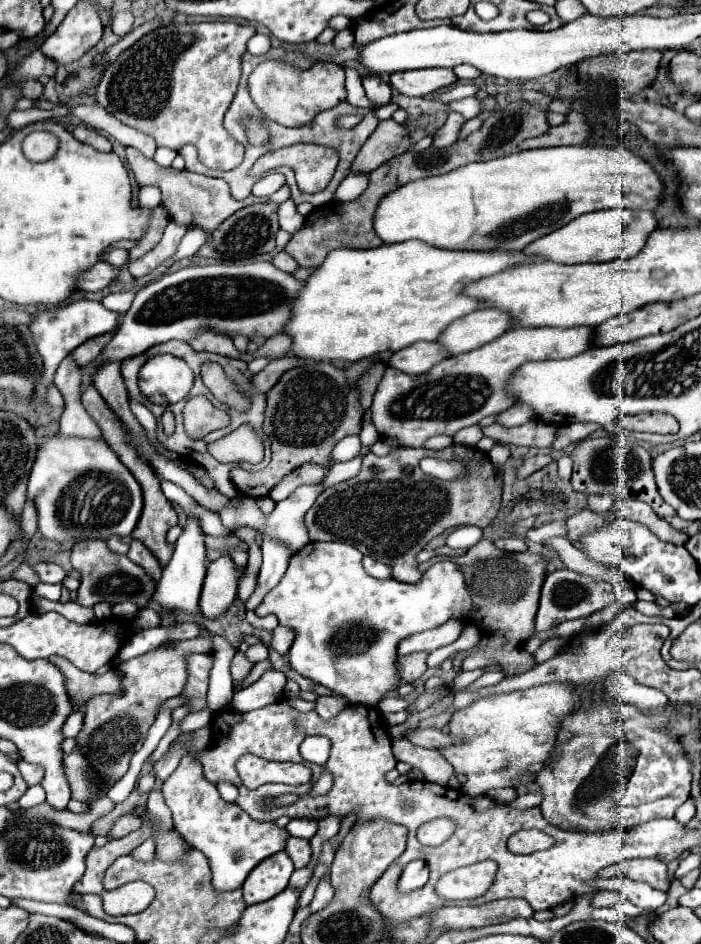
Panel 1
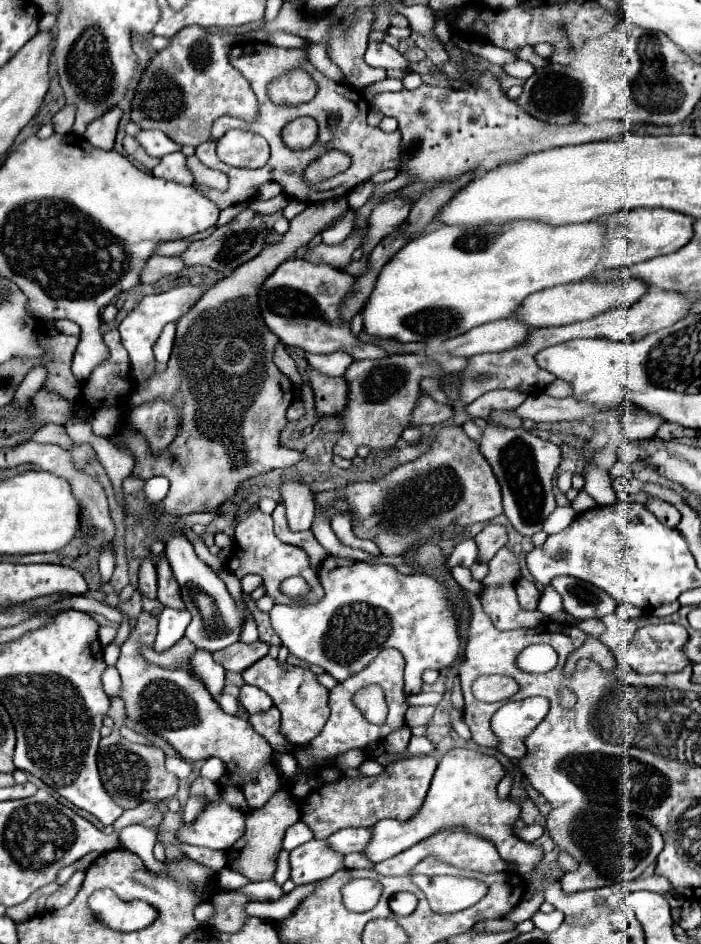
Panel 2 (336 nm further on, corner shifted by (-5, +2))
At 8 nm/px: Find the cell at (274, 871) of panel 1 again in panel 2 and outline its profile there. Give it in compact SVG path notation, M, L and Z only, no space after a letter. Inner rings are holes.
M312 839L294 851L290 851L292 873L290 879L296 885L306 885L312 881L326 879L344 867L344 855L334 851L326 839Z

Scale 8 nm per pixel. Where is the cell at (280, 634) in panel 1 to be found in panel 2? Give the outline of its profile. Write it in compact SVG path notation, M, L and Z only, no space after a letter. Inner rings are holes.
M258 641L254 645L246 645L246 643L234 643L226 649L214 651L212 657L216 663L220 663L226 671L236 671L242 673L246 671L252 663L256 663L258 659L268 655L268 645Z

